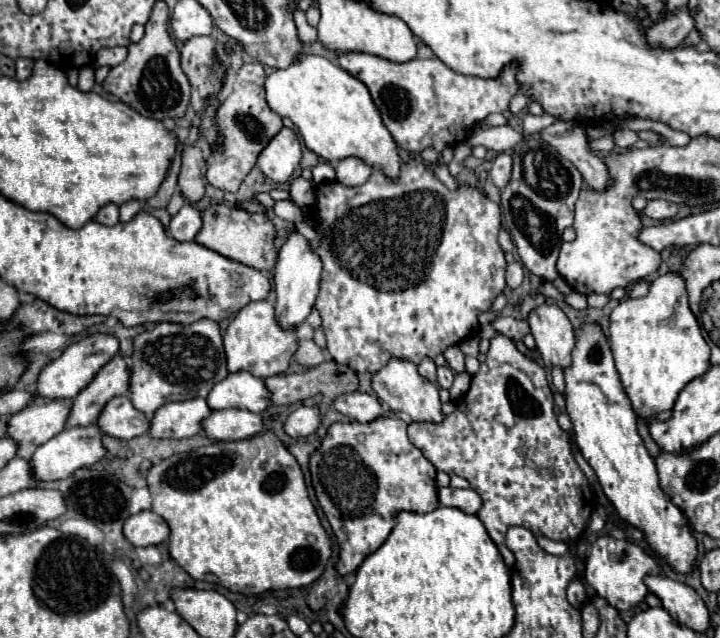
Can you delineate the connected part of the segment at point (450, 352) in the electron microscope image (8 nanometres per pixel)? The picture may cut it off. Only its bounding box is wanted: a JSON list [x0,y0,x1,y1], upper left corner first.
[443,346,465,372]

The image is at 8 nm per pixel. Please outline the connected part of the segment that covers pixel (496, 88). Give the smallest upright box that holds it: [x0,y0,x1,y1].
[337,52,519,154]

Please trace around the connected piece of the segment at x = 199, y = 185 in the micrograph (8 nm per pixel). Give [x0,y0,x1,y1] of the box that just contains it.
[179,146,205,202]

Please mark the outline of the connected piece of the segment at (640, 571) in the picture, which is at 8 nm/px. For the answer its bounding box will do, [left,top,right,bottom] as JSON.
[585,536,663,610]

